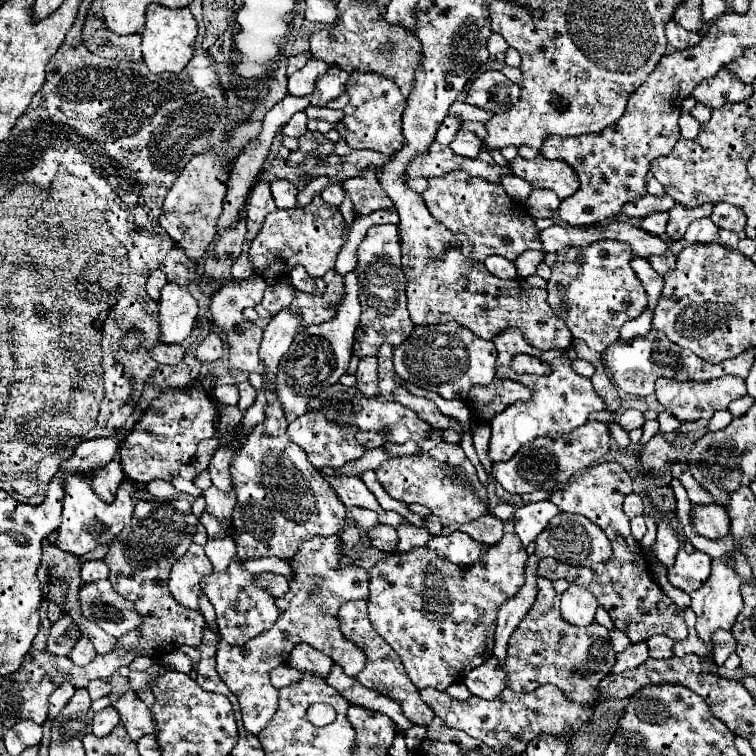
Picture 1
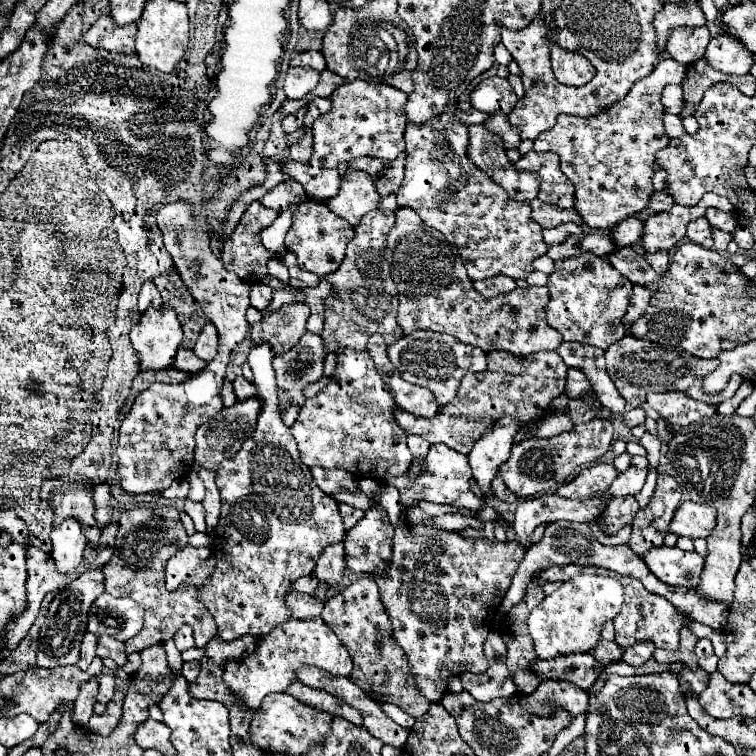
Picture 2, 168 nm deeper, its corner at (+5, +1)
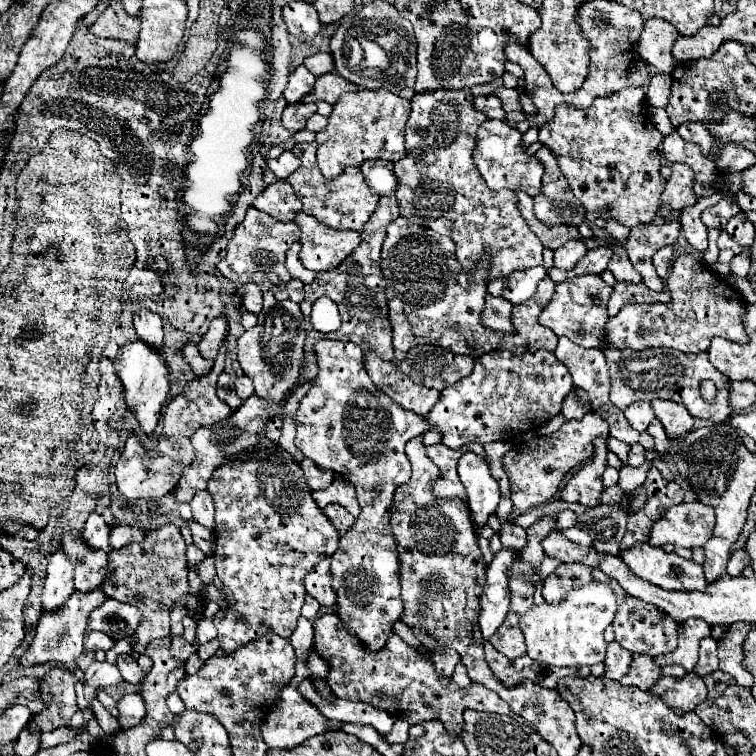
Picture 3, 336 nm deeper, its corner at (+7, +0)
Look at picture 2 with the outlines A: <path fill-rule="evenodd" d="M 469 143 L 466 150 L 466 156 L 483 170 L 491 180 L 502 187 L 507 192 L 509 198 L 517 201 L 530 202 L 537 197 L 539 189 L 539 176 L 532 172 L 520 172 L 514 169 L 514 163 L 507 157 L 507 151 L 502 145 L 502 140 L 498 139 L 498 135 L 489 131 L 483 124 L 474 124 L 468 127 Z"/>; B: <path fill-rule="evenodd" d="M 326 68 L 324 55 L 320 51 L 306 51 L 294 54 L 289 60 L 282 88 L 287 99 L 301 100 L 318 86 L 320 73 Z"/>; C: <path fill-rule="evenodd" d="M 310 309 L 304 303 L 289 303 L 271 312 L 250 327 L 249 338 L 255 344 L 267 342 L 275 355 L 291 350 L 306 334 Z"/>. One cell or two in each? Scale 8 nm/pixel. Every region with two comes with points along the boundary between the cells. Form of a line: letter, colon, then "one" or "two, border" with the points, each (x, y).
A: one
B: two, border (289, 67), (309, 65), (320, 71)
C: one

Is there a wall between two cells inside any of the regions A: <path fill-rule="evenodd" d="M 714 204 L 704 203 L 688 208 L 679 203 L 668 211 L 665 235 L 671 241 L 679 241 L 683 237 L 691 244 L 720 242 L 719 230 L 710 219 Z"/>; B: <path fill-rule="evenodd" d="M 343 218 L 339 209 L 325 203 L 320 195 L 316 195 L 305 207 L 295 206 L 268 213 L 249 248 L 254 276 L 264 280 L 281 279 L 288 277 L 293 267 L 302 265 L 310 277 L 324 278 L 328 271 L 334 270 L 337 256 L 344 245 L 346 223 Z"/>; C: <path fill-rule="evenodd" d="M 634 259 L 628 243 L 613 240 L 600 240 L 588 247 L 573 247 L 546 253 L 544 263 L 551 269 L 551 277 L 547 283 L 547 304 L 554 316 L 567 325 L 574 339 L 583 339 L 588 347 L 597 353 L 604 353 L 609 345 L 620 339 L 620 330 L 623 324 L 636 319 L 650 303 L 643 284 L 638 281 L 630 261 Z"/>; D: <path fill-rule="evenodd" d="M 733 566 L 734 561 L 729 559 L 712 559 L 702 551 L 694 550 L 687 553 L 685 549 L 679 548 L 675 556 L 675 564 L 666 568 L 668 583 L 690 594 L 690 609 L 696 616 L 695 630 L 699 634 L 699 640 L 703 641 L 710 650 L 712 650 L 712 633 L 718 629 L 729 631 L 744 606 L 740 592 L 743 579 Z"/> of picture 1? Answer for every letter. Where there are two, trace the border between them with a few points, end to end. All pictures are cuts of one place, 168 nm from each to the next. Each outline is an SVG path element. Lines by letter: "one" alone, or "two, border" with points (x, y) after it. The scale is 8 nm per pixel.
A: two, border (709, 217), (704, 216), (693, 220), (686, 227), (684, 236)
B: one
C: one
D: two, border (712, 559), (706, 581), (690, 594)

